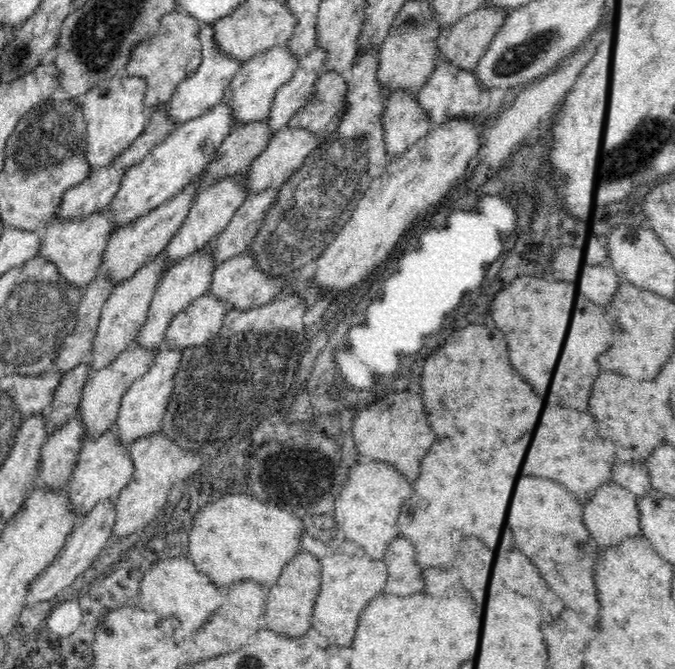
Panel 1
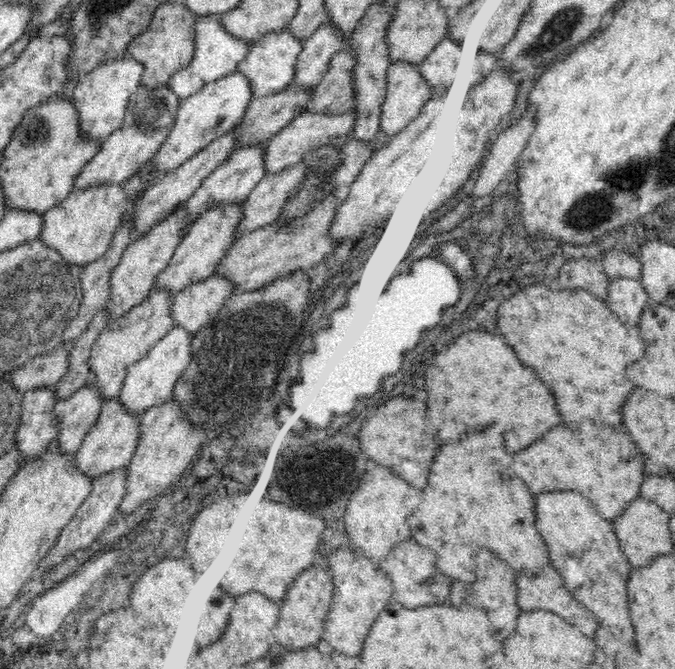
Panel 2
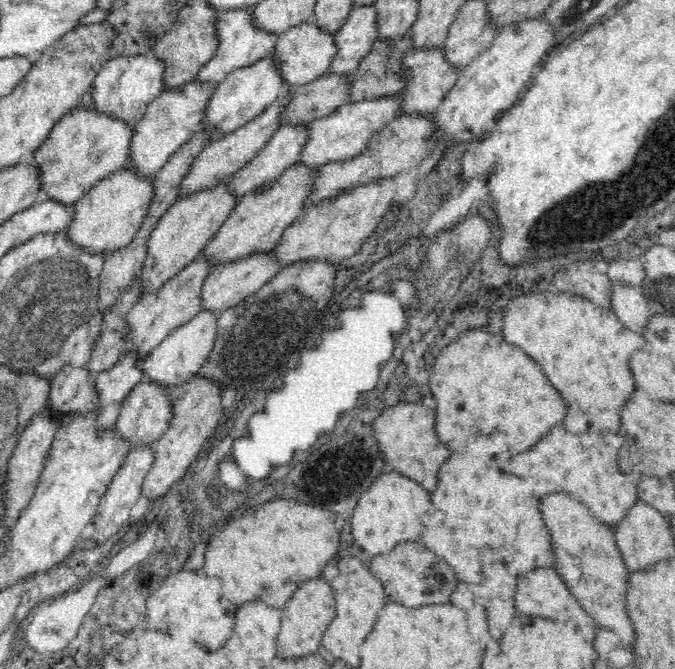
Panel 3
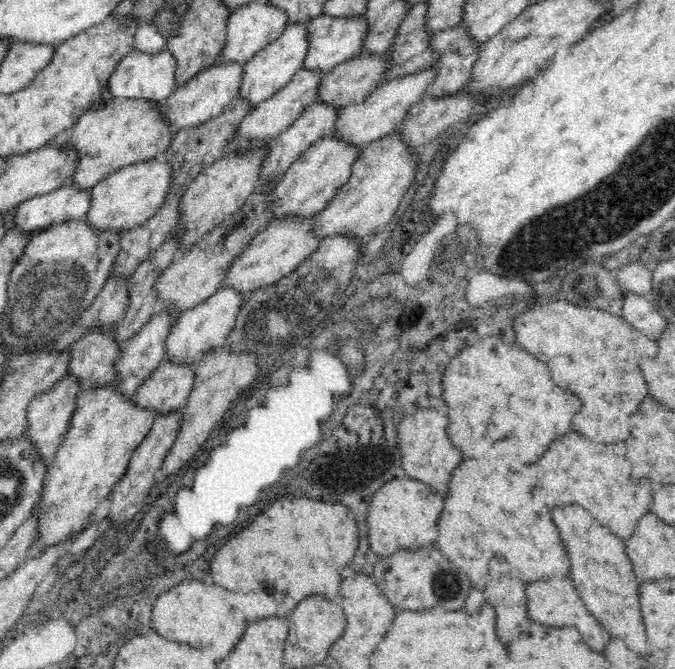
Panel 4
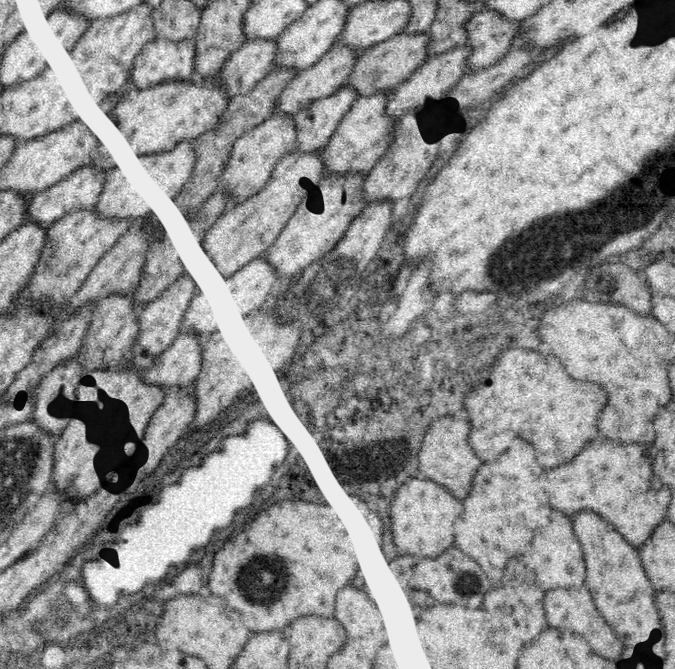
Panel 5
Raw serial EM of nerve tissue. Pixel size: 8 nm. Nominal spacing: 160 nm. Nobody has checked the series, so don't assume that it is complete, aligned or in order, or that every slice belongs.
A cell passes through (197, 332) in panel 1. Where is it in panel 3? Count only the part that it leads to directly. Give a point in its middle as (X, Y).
(228, 284)

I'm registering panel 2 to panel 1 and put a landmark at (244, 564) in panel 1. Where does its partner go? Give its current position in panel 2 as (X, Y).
(244, 566)

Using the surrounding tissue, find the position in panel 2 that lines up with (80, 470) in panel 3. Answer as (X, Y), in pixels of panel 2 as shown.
(70, 465)

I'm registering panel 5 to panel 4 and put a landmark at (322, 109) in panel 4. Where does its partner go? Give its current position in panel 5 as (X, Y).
(329, 105)

